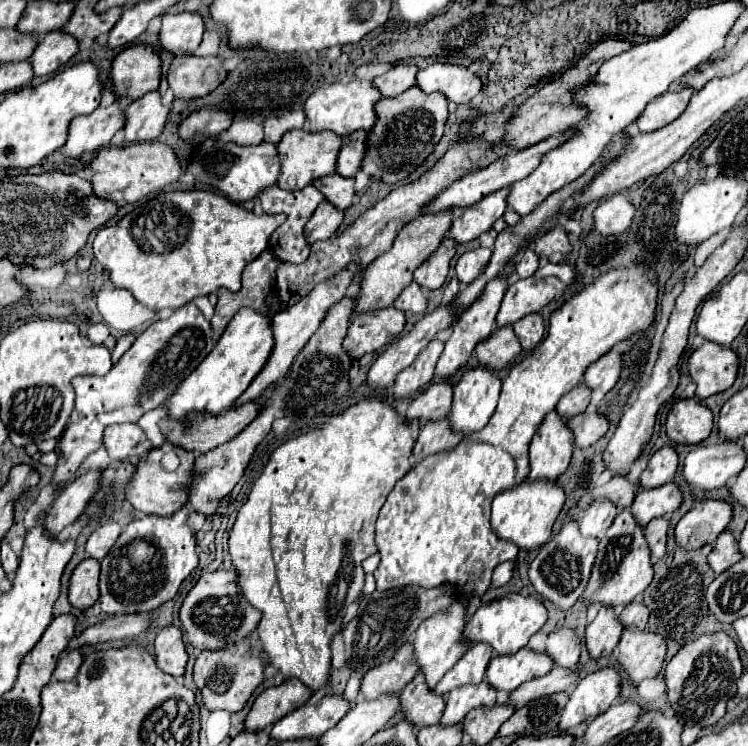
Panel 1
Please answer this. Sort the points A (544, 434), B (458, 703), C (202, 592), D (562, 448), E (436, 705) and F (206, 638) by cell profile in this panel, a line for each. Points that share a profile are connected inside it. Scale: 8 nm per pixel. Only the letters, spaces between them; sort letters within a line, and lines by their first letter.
A D
B
C F
E

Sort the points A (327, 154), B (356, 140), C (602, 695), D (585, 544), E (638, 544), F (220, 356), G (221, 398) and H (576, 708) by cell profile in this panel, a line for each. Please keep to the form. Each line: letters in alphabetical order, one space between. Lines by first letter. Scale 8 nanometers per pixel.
A
B
C H
D
E
F G

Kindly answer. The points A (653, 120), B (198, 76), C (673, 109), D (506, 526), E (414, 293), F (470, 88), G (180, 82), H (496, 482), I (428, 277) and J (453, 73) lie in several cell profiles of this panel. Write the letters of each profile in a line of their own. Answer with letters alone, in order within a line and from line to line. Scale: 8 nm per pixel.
A C
B G
D
E
F J
H
I

